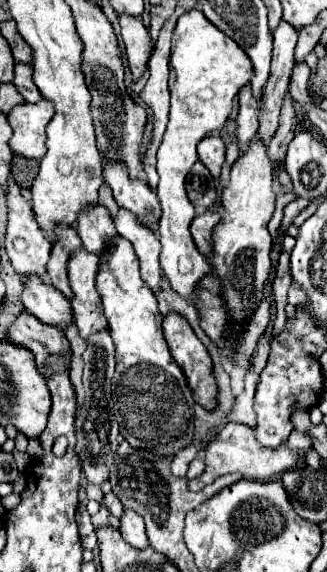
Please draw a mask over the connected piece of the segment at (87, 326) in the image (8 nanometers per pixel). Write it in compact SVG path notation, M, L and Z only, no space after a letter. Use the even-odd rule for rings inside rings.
M84 248L74 250L68 260L68 280L74 292L74 298L70 302L82 338L88 338L90 334L108 326L100 294L94 286L98 264L100 258L96 254L88 254Z

